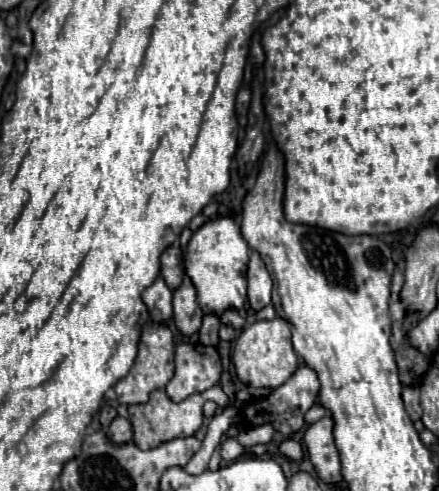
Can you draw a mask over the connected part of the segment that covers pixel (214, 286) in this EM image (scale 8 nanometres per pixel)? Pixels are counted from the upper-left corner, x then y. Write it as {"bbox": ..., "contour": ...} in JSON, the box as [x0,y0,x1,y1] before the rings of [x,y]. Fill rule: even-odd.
{"bbox":[186,217,248,315],"contour":[[[214,217],[206,221],[190,239],[186,249],[186,275],[198,289],[198,303],[204,313],[214,311],[220,315],[226,309],[242,309],[246,301],[246,267],[248,267],[248,243],[240,233],[240,227],[230,217]]]}

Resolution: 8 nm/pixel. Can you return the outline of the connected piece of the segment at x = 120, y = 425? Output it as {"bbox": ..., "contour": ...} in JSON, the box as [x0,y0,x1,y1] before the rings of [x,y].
{"bbox":[106,417,132,443],"contour":[[[116,417],[112,421],[112,425],[108,427],[106,435],[112,443],[128,443],[128,441],[132,441],[132,425],[124,417]]]}

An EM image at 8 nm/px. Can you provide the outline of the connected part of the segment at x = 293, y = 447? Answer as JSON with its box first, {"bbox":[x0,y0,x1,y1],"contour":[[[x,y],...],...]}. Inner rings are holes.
{"bbox":[280,439,302,461],"contour":[[[286,439],[286,441],[282,441],[282,443],[280,443],[280,451],[282,451],[284,455],[292,457],[292,459],[298,459],[298,461],[300,461],[300,457],[302,457],[300,443],[296,443],[294,439]],[[296,455],[300,455],[300,457],[296,457]]]}

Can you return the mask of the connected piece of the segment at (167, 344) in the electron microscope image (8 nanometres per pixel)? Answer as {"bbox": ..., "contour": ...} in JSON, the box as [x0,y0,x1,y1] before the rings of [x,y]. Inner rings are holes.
{"bbox":[114,321,174,405],"contour":[[[148,321],[144,325],[144,329],[142,329],[142,337],[140,337],[140,343],[138,343],[138,355],[136,355],[134,367],[130,369],[130,373],[124,379],[120,379],[114,385],[114,391],[116,391],[120,403],[126,403],[126,405],[146,403],[150,391],[158,389],[158,387],[164,387],[172,379],[172,375],[174,375],[174,341],[172,341],[172,331],[166,325],[162,325],[162,323]]]}

